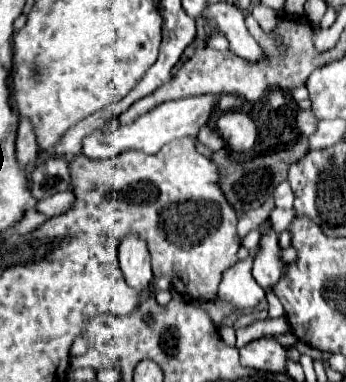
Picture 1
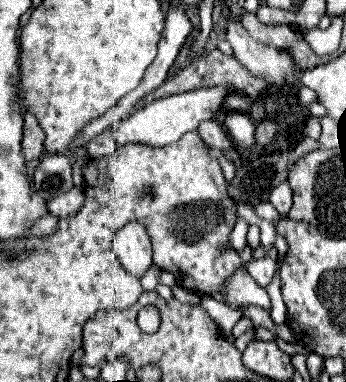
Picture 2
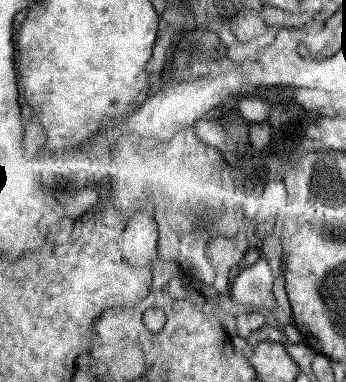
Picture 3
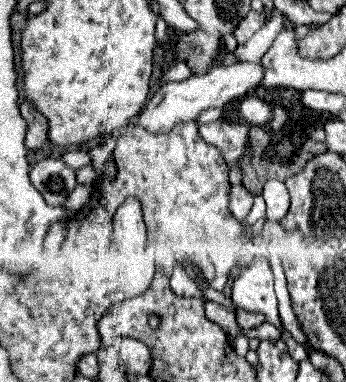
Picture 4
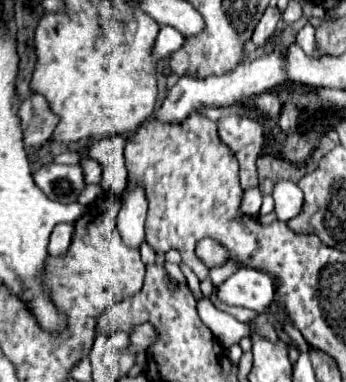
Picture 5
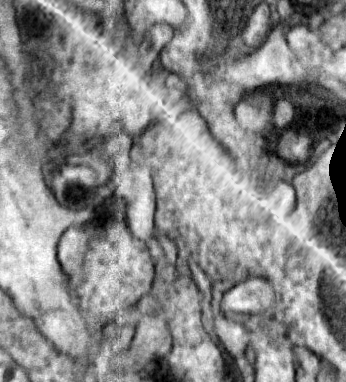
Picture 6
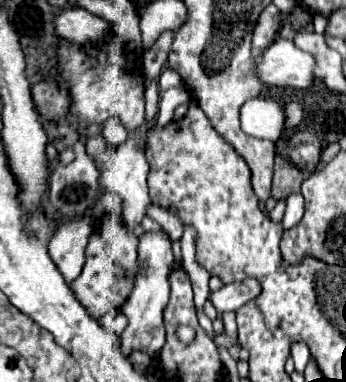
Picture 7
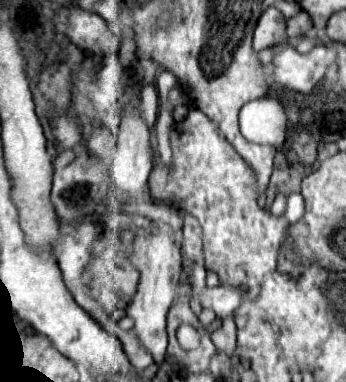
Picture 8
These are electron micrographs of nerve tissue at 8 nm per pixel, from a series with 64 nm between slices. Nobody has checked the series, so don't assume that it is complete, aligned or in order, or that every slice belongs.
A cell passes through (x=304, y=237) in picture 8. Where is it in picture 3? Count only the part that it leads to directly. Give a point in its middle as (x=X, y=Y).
(x=322, y=197)

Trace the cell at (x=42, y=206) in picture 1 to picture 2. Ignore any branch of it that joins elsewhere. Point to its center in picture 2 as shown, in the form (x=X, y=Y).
(x=70, y=204)

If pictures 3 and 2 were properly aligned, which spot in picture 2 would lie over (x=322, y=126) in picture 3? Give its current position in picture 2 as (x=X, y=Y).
(x=328, y=127)

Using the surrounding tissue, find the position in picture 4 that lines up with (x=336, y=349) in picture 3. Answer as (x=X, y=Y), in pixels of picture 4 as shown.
(x=336, y=348)

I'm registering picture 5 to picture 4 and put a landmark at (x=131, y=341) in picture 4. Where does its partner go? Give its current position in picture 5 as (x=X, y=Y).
(x=124, y=341)

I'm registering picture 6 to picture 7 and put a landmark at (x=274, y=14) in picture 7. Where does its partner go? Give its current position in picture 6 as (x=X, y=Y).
(x=268, y=13)

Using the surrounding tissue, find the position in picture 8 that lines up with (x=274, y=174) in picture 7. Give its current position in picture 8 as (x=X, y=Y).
(x=272, y=174)

